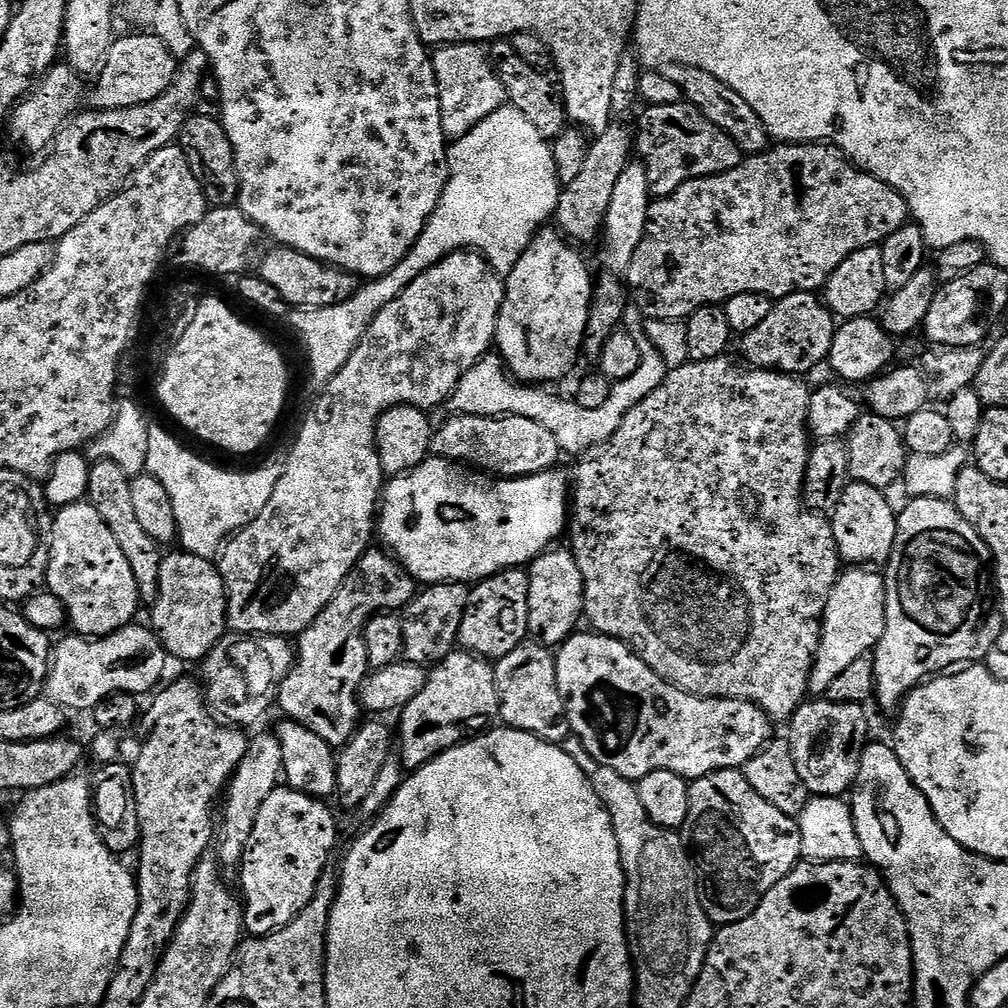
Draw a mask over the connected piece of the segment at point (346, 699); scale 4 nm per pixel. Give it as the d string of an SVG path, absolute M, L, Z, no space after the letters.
M369 550L364 553L364 557L344 579L338 594L334 594L334 598L322 610L322 614L318 614L312 625L300 633L294 648L292 669L288 671L280 687L278 708L284 711L283 715L314 730L314 734L318 734L318 738L322 738L322 742L329 744L333 750L339 750L346 742L350 742L350 738L362 723L360 687L370 675L364 637L366 626L372 621L373 616L378 616L382 612L396 612L407 608L408 603L418 592L417 581L413 580L404 565L387 551L379 551Z

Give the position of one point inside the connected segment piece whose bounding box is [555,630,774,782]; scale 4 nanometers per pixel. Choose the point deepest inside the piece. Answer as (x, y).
(633, 721)

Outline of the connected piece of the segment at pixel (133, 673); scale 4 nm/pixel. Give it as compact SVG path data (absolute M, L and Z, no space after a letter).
M133 622L117 632L112 632L103 638L88 639L79 634L71 634L61 644L57 643L50 661L48 670L48 682L46 695L49 700L60 705L65 710L73 713L95 710L106 698L110 698L119 692L125 692L137 698L143 697L143 692L155 693L161 687L160 679L168 668L170 657L162 642L151 627L140 625L140 622Z

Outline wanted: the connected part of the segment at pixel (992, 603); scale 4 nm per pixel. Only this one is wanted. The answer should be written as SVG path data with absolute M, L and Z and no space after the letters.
M917 496L907 502L909 504L899 509L896 518L896 541L884 576L886 626L874 649L874 700L892 710L899 709L908 693L929 678L947 673L957 666L983 661L1006 628L994 591L992 551L986 542L982 542L978 530L962 518L951 499Z

